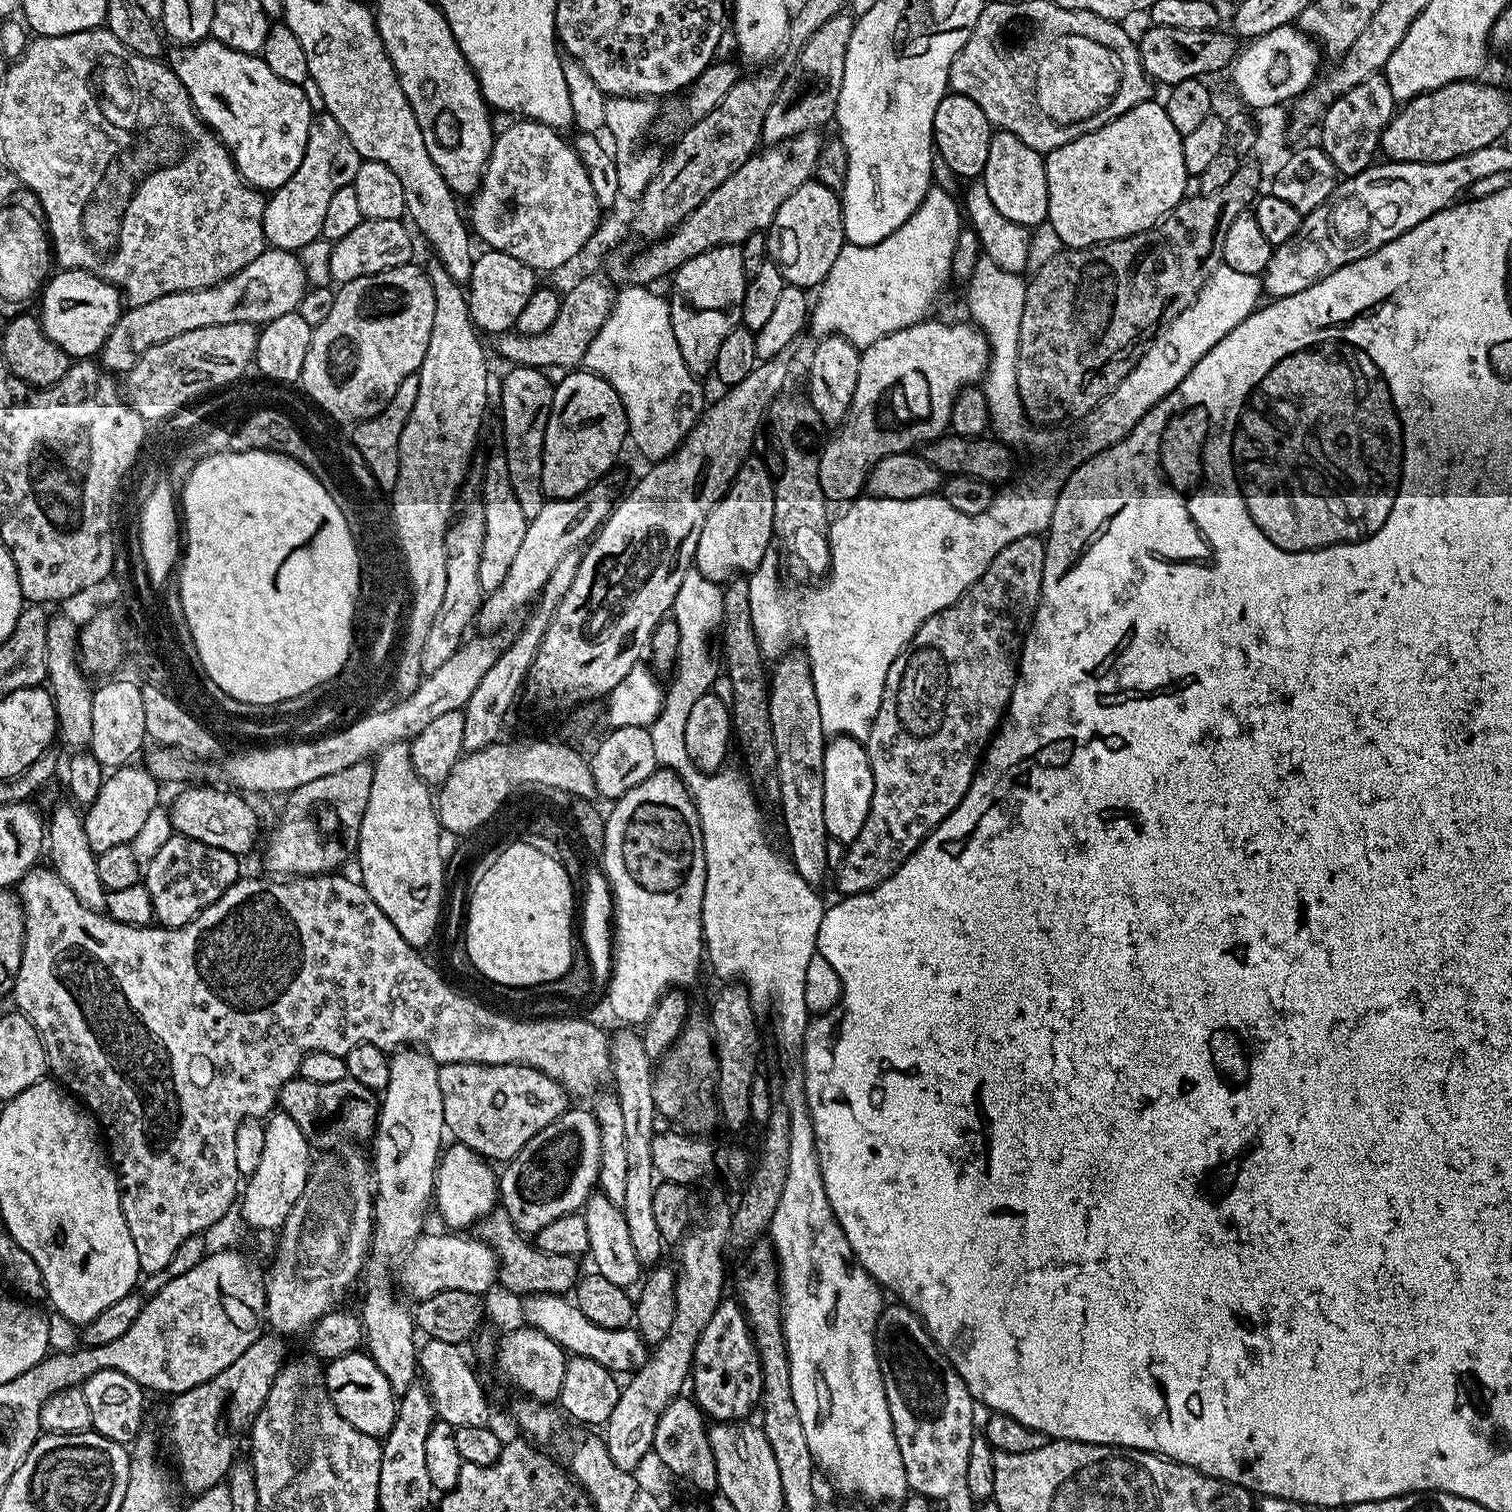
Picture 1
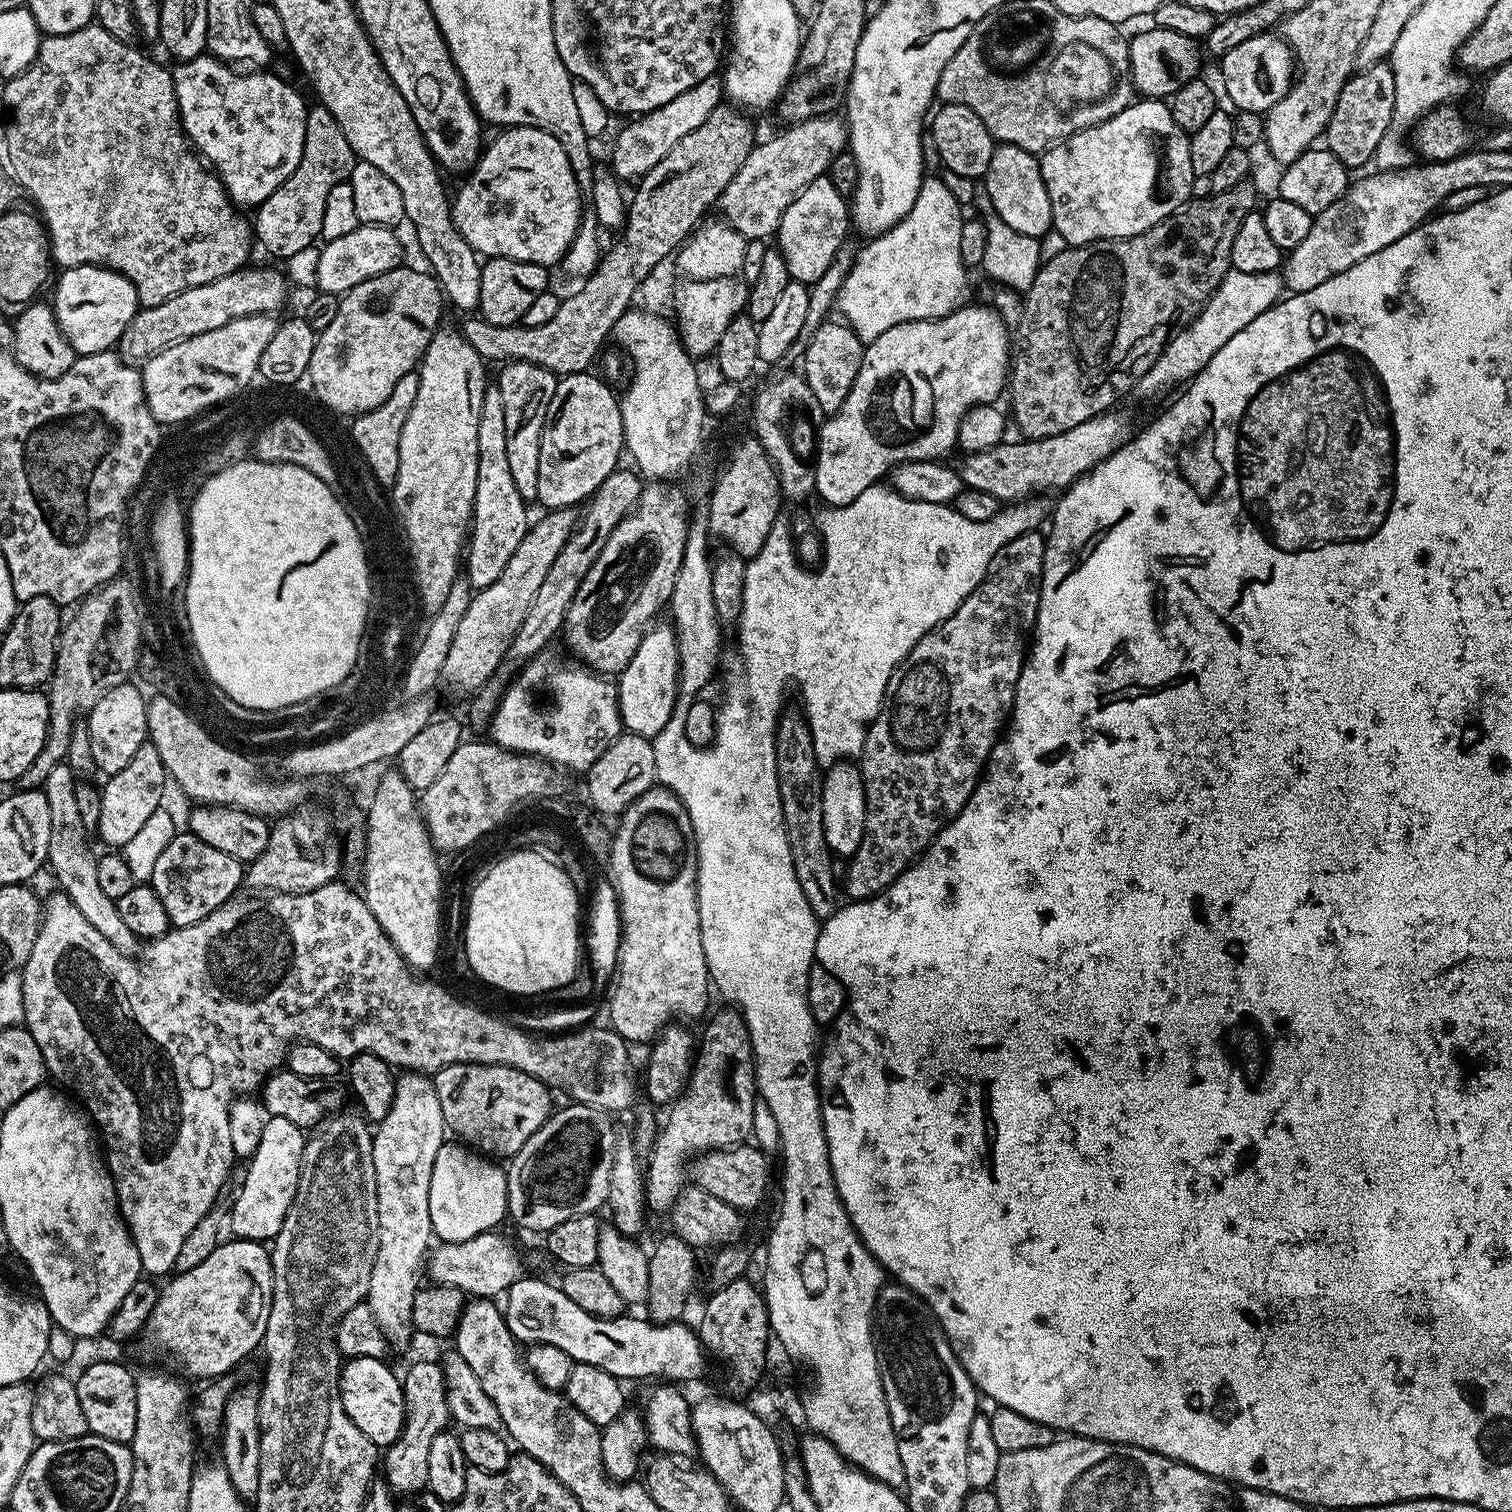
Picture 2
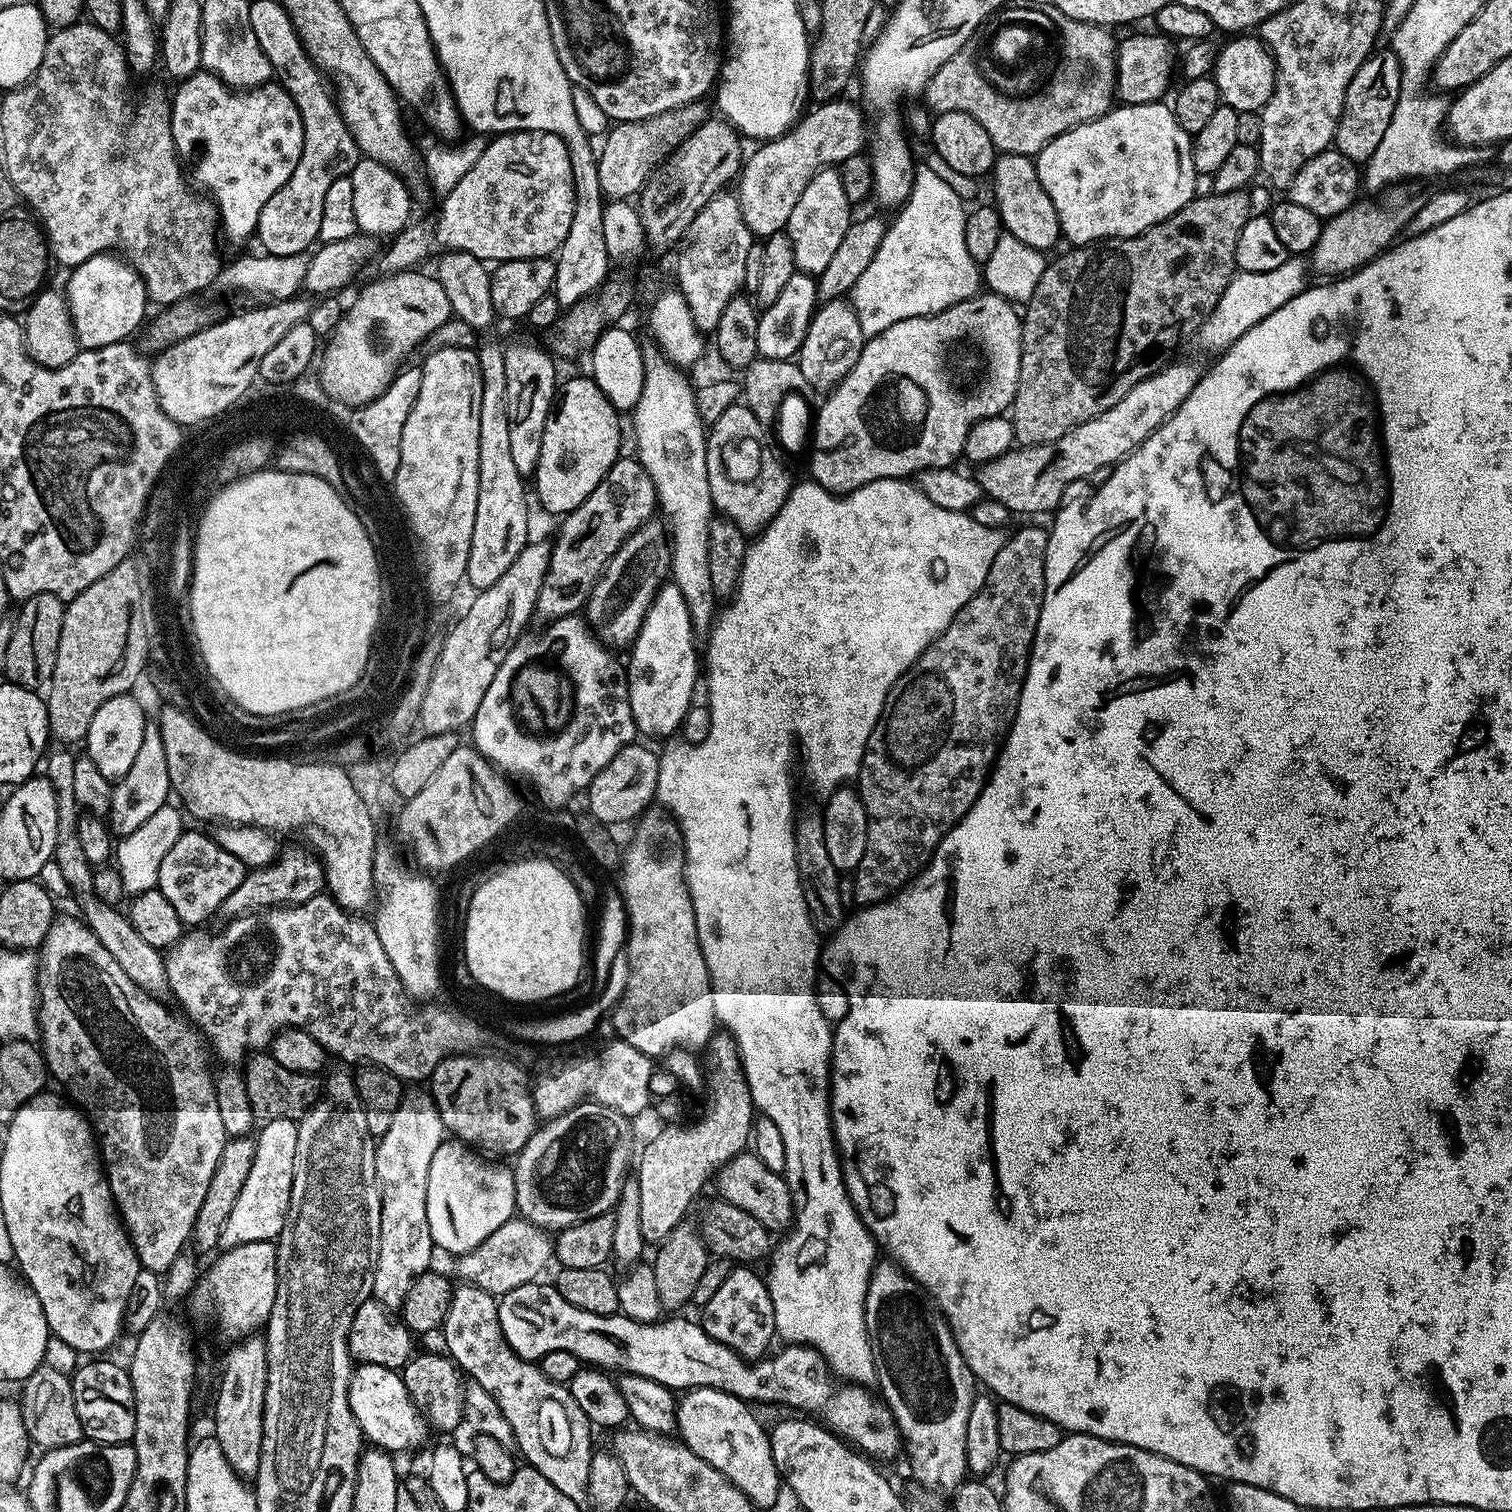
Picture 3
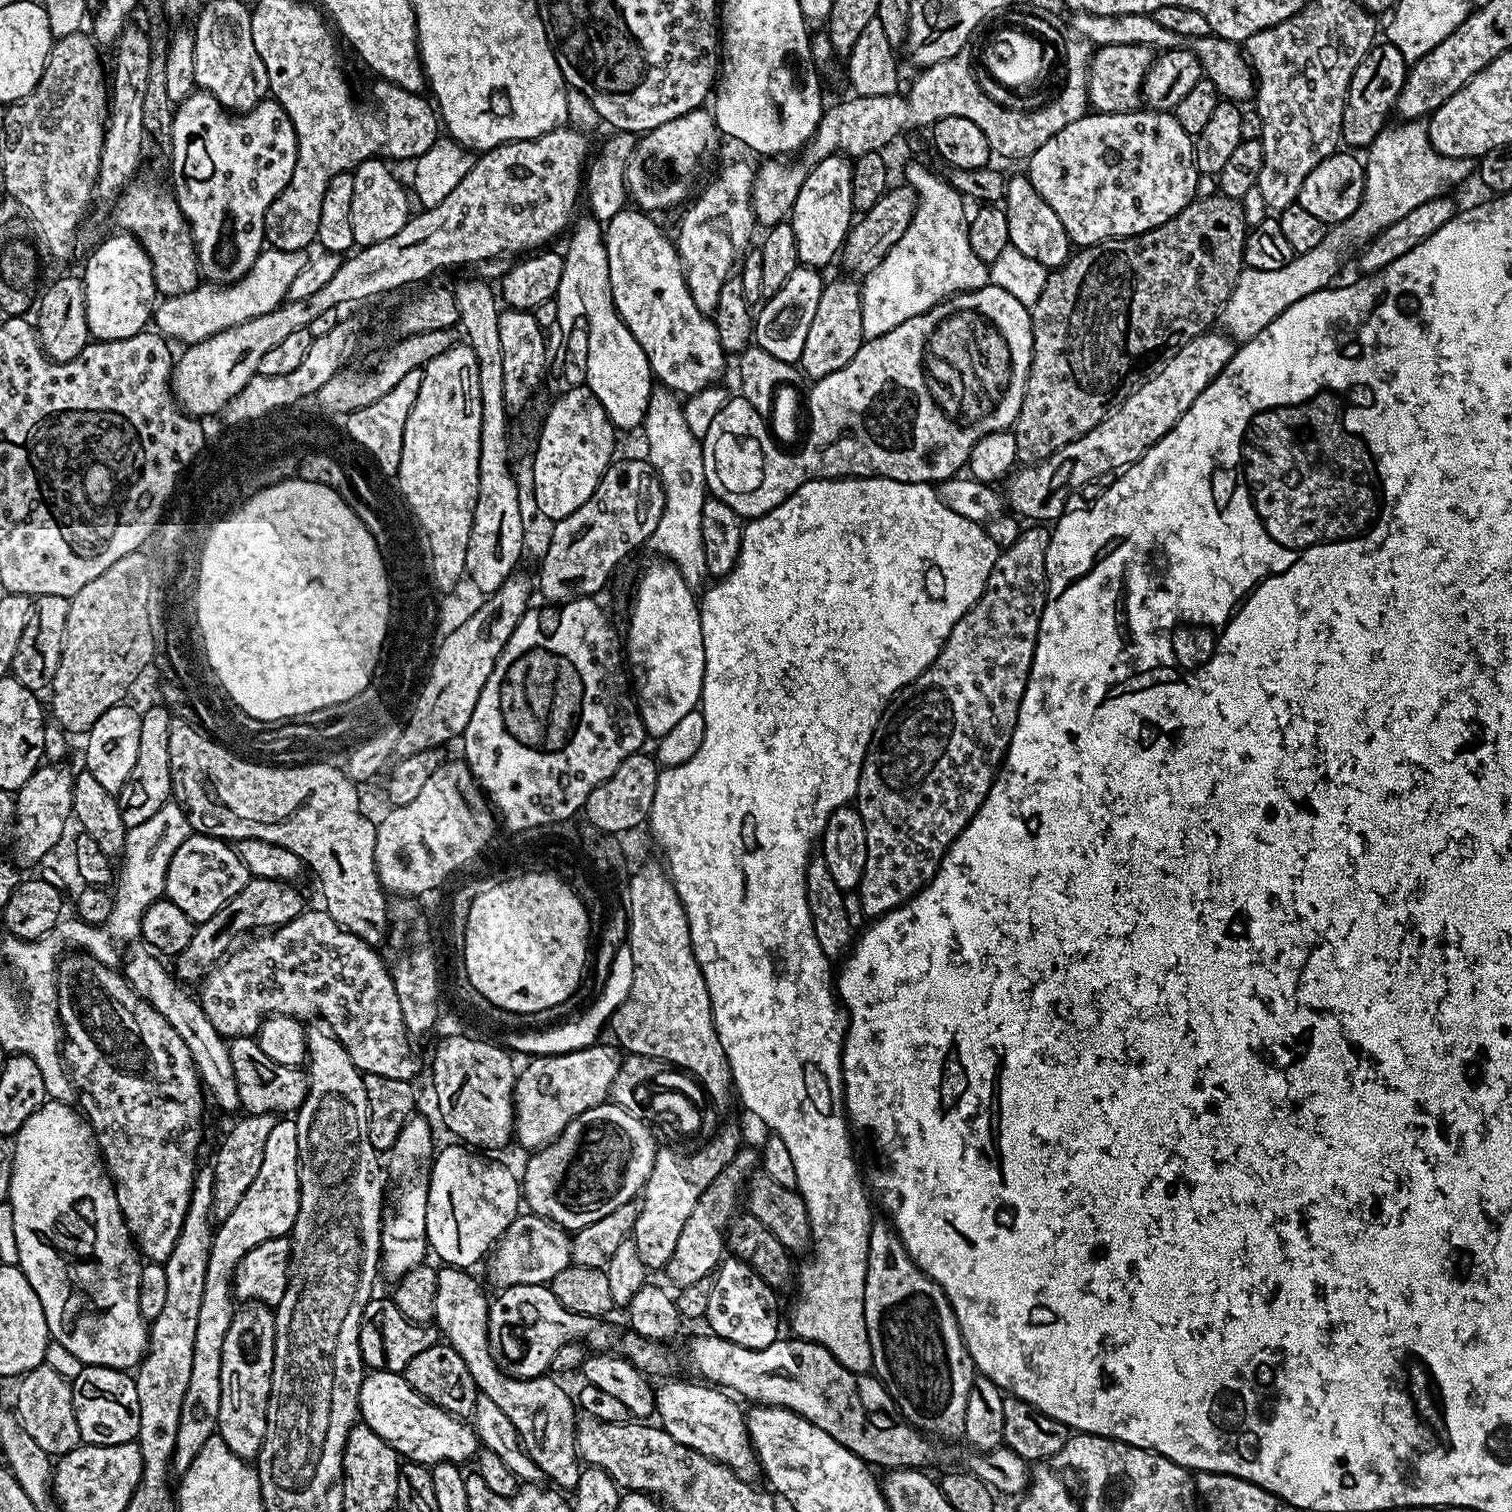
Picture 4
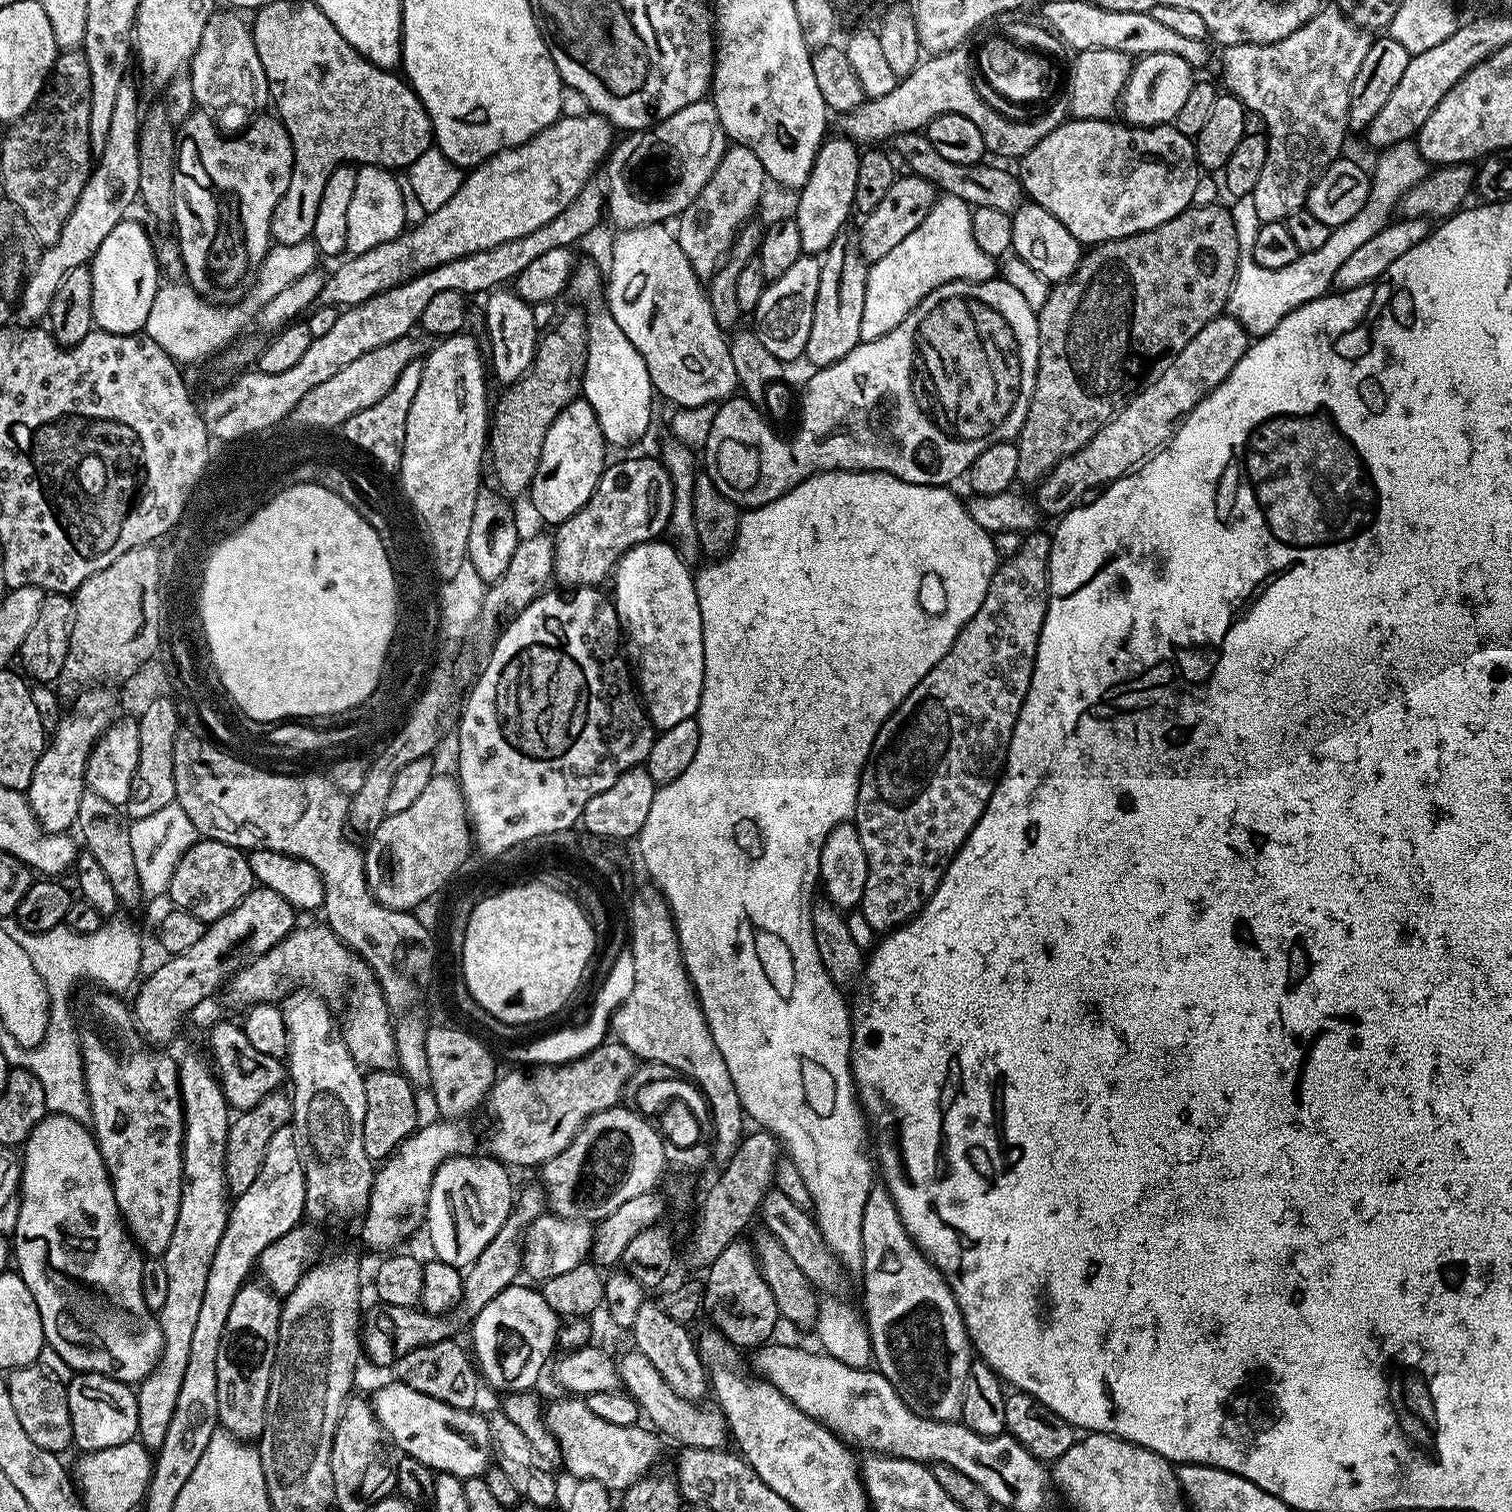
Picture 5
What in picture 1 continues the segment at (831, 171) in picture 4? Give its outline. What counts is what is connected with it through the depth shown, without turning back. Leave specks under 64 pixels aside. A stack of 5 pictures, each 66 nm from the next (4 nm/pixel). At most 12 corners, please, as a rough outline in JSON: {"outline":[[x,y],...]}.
{"outline":[[813,178],[774,214],[785,285],[815,289],[845,246],[837,189]]}

